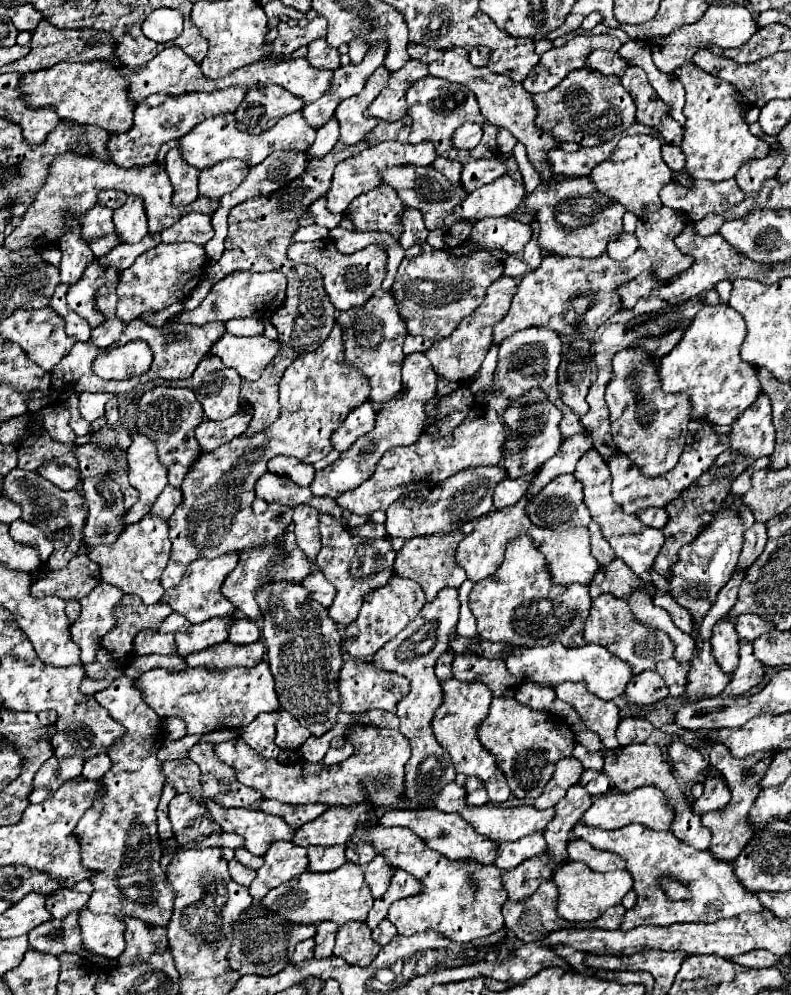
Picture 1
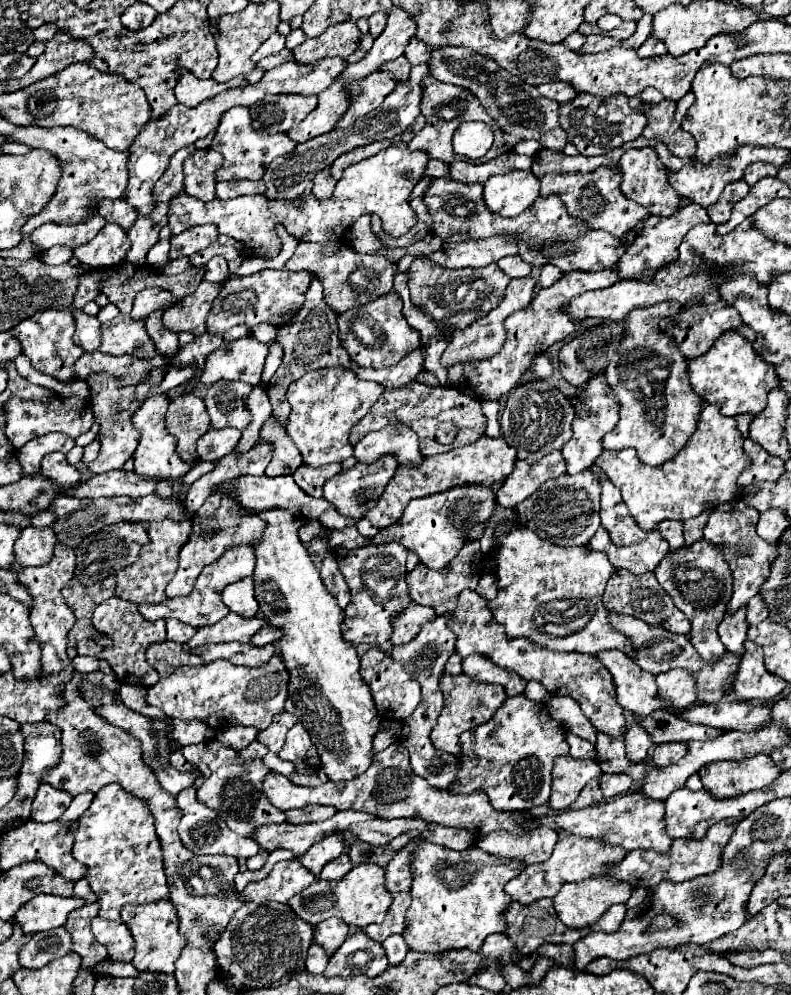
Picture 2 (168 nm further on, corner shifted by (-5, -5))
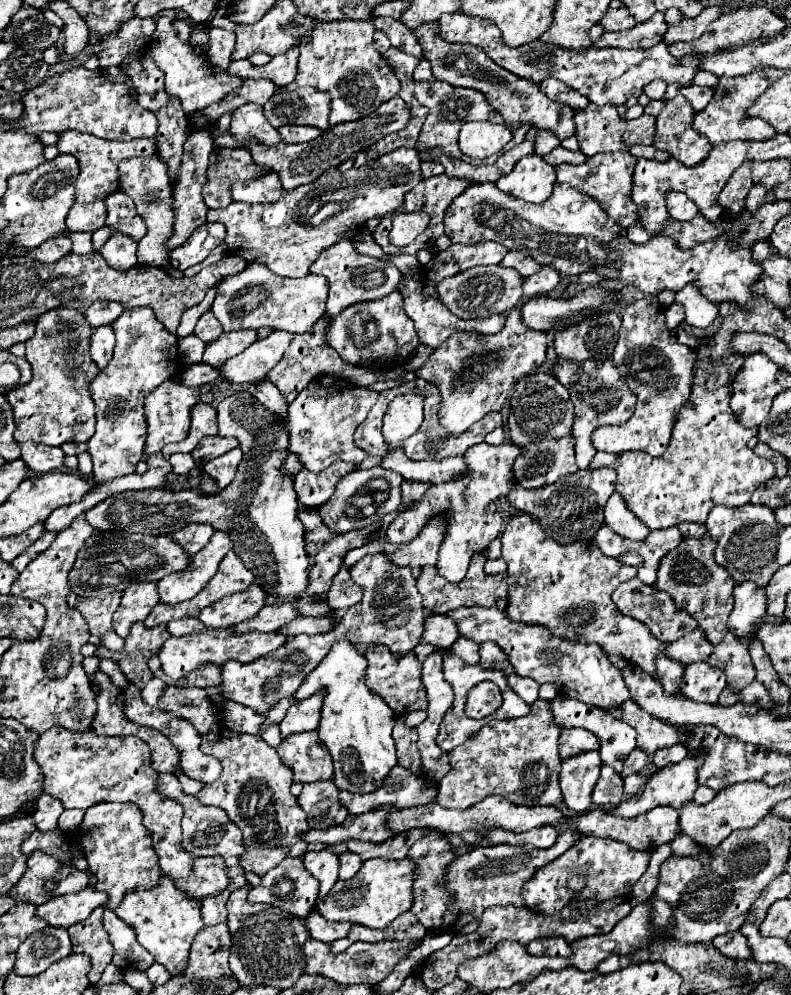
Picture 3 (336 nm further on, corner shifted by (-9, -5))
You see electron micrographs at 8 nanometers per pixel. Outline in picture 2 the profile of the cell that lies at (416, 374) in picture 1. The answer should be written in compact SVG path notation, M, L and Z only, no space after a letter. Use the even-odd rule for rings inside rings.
M382 456L380 460L376 460L376 464L356 464L352 470L340 472L336 474L332 480L328 480L328 484L324 484L324 498L346 518L350 520L362 520L366 516L368 510L374 508L374 502L378 502L378 498L382 496L384 488L388 486L388 482L392 480L394 472L396 472L398 464L394 456Z

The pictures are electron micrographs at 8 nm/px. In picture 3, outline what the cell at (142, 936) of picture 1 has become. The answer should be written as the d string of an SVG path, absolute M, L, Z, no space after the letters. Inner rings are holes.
M162 876L156 888L138 888L124 894L122 904L114 910L126 924L136 930L140 946L144 946L158 964L162 964L172 976L178 976L188 966L188 948L200 928L204 928L200 916L200 902L190 900L178 890L168 876Z

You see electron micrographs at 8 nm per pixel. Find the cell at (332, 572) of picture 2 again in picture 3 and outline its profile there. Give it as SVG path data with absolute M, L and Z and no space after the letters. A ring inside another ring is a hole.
M340 568L340 572L332 578L332 588L326 594L330 608L346 612L350 606L354 606L360 598L362 598L362 588L354 584L354 580L350 578L348 568Z

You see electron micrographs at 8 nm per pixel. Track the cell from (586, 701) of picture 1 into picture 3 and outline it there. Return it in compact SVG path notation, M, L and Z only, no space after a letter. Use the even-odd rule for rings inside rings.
M464 606L448 612L448 616L456 622L460 636L474 640L476 644L484 644L484 642L498 644L502 652L508 656L508 662L512 664L518 676L528 676L538 684L550 682L558 688L560 696L586 702L606 712L620 710L620 704L630 700L630 692L624 684L620 670L612 666L608 656L596 644L574 644L552 636L546 628L512 622L496 606L492 608ZM544 660L554 660L554 662L544 662Z

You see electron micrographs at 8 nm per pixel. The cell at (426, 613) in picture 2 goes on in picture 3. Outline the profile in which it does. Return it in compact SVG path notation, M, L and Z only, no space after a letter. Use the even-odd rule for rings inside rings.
M428 614L424 622L424 636L420 636L420 644L432 644L440 648L450 648L458 638L456 624L448 616Z

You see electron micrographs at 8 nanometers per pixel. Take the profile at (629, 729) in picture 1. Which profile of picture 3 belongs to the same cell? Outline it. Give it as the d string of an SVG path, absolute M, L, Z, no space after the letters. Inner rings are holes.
M634 748L634 750L630 752L630 756L626 758L626 762L624 762L622 778L628 776L628 774L636 774L636 772L640 772L646 764L648 764L648 754L646 754L644 750L640 750L640 748Z

